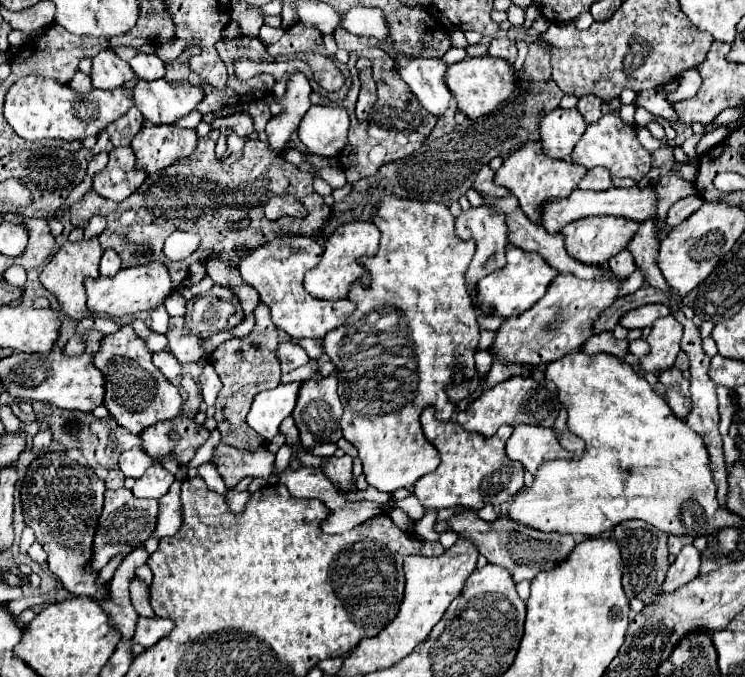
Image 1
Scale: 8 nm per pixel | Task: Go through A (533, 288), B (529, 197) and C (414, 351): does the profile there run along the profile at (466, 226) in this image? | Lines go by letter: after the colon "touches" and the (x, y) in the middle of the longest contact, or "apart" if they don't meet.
A: touches (491, 272)
B: apart
C: touches (470, 261)

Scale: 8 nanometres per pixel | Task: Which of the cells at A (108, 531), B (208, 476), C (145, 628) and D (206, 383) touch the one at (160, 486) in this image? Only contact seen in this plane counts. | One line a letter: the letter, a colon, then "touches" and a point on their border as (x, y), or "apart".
A: touches (143, 497)
B: apart
C: apart
D: apart

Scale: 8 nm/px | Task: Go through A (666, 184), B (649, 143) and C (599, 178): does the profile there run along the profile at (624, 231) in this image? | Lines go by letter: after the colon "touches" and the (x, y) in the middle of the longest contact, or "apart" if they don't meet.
A: apart
B: apart
C: apart

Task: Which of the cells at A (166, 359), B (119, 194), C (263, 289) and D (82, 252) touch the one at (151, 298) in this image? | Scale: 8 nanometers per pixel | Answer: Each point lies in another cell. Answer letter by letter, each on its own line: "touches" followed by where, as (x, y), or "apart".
A: apart
B: apart
C: apart
D: touches (85, 293)

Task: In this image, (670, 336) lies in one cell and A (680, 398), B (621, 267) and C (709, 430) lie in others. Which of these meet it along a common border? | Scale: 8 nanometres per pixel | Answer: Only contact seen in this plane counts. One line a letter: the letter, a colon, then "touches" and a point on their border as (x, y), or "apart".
A: touches (666, 369)
B: apart
C: touches (681, 328)

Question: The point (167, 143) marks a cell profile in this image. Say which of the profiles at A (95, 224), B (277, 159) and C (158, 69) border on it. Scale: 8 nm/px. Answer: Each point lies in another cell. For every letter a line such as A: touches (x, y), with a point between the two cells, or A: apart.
A: apart
B: touches (178, 161)
C: apart

